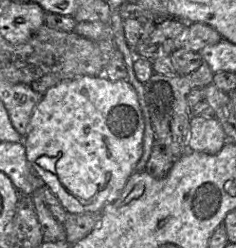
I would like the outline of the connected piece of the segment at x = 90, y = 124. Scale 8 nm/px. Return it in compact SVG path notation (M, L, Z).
M80 76L49 88L43 95L31 116L29 131L23 139L26 158L42 179L44 186L57 197L68 214L100 213L105 205L117 200L135 171L136 164L143 154L144 120L135 88L127 79L111 81L106 76Z

